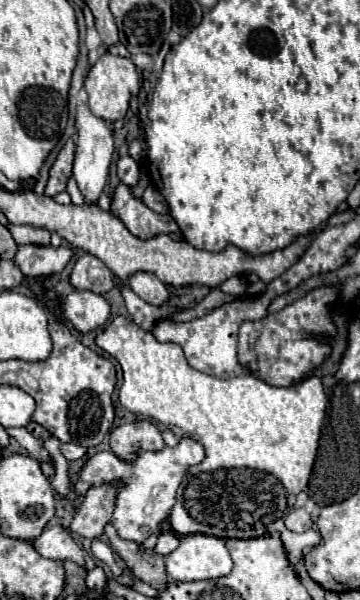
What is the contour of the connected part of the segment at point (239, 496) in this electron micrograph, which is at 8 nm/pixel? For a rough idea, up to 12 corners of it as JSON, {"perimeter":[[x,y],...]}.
{"perimeter":[[114,317],[122,407],[206,449],[174,533],[280,533],[308,483],[322,379],[218,379]]}

